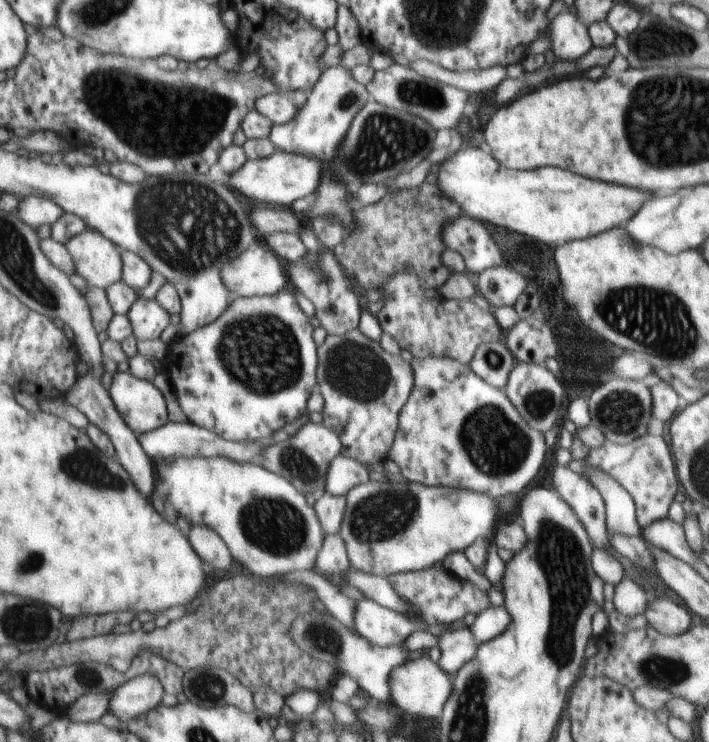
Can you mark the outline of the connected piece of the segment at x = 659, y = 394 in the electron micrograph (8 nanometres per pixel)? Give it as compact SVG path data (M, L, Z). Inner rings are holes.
M653 379L648 387L651 398L651 418L667 422L682 407L681 397L673 391L673 388L660 379Z

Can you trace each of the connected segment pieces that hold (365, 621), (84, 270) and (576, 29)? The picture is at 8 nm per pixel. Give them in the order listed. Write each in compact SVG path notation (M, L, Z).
M359 598L355 608L355 632L375 646L401 645L401 642L415 630L427 628L401 613L383 608L368 598Z
M88 228L65 246L75 260L77 274L87 285L107 289L123 279L122 250L101 231Z
M562 10L550 22L550 45L548 56L554 55L561 62L575 62L585 52L593 47L586 29L586 25L575 15Z

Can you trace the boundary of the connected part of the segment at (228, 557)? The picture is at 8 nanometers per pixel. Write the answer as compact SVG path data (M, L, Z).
M193 526L189 540L195 548L195 552L205 558L205 564L211 564L215 570L229 570L235 562L231 548L227 542L208 526Z

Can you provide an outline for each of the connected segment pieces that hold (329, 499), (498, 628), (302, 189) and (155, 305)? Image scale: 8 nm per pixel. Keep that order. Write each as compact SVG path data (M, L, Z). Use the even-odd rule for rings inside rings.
M323 492L316 496L312 505L313 510L316 510L317 520L319 520L319 526L323 530L323 536L337 534L341 518L343 518L343 510L345 510L345 497L331 496Z
M503 605L488 606L479 612L467 630L473 634L473 640L481 644L499 636L509 626L511 618Z
M280 150L263 160L248 160L241 170L233 174L230 182L241 192L241 196L245 196L254 204L283 207L289 206L297 198L315 194L315 188L319 186L319 178L327 168L335 168L335 164L325 166L317 158L307 158L307 156Z
M141 297L141 300L135 302L134 307L127 315L131 319L131 324L133 324L133 334L141 341L159 338L165 332L165 328L172 323L171 313L167 312L167 309L163 308L163 305L159 304L156 298L147 300Z

